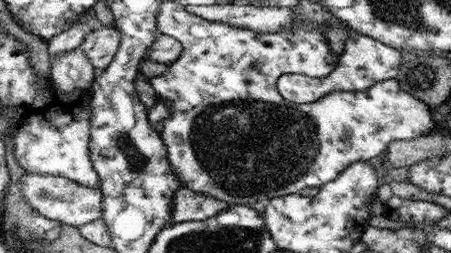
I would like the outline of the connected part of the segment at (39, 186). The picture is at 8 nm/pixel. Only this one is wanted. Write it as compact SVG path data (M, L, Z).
M26 173L22 180L24 195L38 212L52 220L82 228L105 217L105 194L100 188L90 188L61 176L42 176L42 173Z

